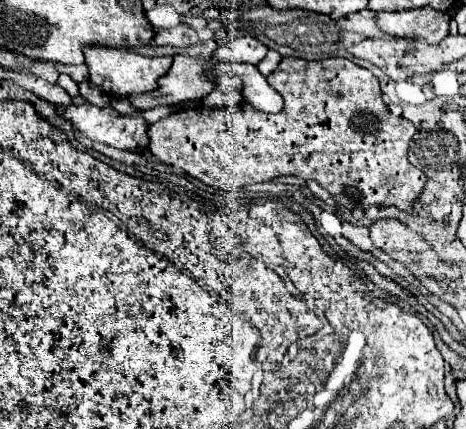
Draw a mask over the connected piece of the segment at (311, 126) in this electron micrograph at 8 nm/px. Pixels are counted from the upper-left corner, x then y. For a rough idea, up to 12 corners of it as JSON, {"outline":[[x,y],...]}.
{"outline":[[284,57],[244,101],[150,125],[150,153],[222,191],[316,179],[412,209],[416,129],[342,57]]}

